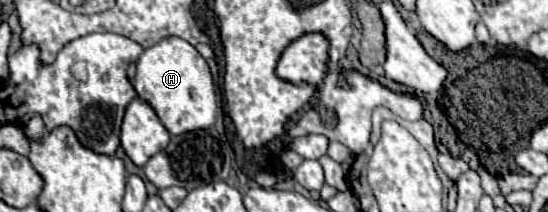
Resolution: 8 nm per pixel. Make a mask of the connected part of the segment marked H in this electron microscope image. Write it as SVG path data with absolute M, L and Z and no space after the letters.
M165 37L141 53L133 87L137 95L155 109L171 135L205 129L215 123L217 97L209 65L201 53L181 37Z

